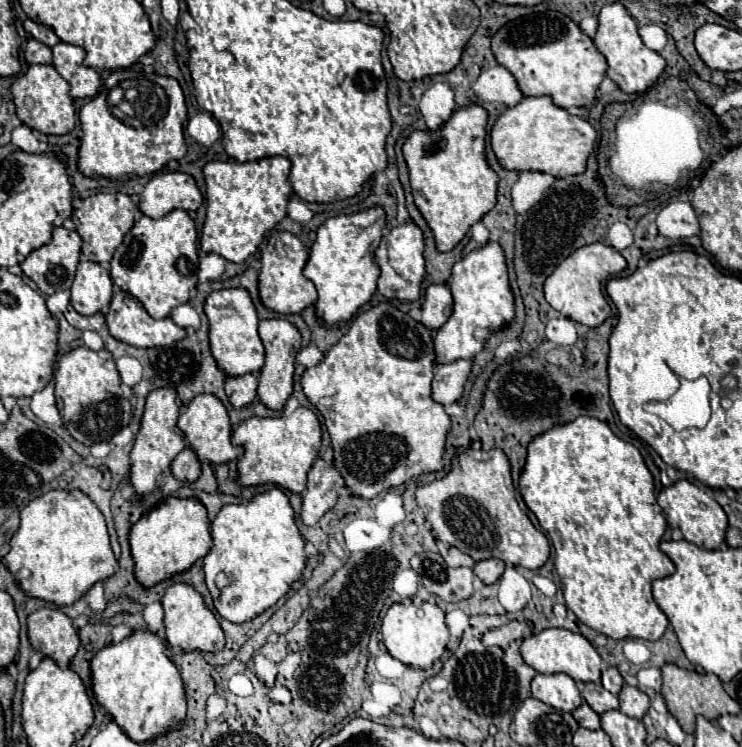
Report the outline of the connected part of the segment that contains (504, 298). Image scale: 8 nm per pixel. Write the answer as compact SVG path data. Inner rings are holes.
M486 243L484 247L468 253L452 269L448 281L454 299L454 311L450 319L434 331L434 351L436 363L452 363L456 359L472 359L482 351L484 341L508 325L514 317L514 297L508 283L508 271L504 263L504 253L498 243Z

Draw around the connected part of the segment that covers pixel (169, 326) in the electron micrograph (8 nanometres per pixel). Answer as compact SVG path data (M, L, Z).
M124 291L114 293L112 303L110 303L110 311L106 315L106 325L108 325L108 331L114 339L128 343L132 347L168 347L168 345L184 339L184 335L186 335L186 331L182 327L178 327L170 317L152 319L146 313L146 309L142 307L142 303Z

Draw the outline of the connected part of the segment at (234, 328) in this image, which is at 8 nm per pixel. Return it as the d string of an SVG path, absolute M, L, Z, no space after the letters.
M246 289L212 291L204 303L204 313L210 323L208 329L210 351L220 371L224 371L228 377L258 373L264 365L264 347L258 337L258 317L248 297L248 291Z

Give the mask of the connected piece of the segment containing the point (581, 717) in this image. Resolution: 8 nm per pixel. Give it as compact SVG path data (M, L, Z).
M582 703L576 711L572 711L572 715L586 729L600 729L600 715L596 711L592 711L592 707L588 707L588 703Z

